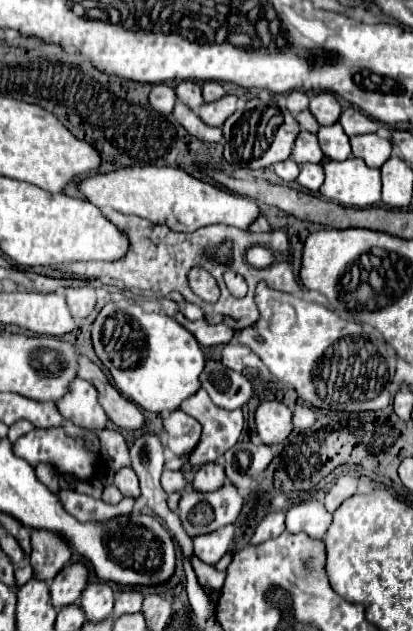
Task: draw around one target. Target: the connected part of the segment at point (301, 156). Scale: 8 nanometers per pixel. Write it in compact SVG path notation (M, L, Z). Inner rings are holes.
M300 131L290 157L298 165L304 165L304 163L322 163L324 161L324 153L318 147L316 135L314 133L308 133L308 131Z

